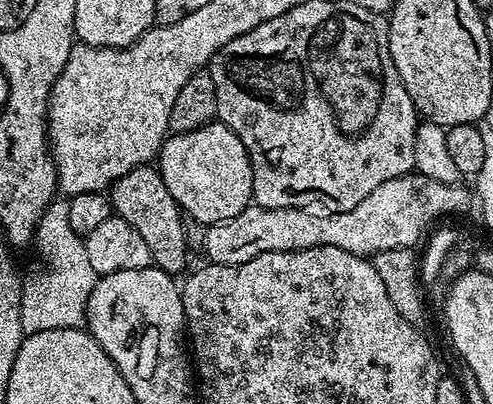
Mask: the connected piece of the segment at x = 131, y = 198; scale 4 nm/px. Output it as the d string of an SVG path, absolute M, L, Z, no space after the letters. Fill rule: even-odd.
M143 166L124 174L115 184L108 189L111 209L128 226L140 230L140 238L148 245L153 267L171 274L185 273L186 252L186 220L181 208L178 207L176 198L168 194L168 186L164 186L164 178L158 173L157 167Z

